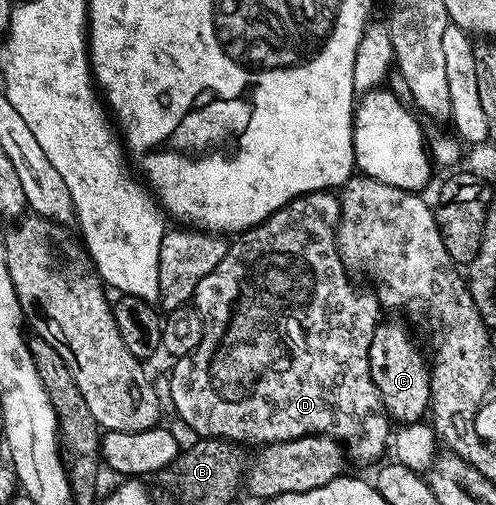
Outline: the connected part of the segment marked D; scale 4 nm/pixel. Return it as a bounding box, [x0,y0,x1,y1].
[169,190,391,466]

